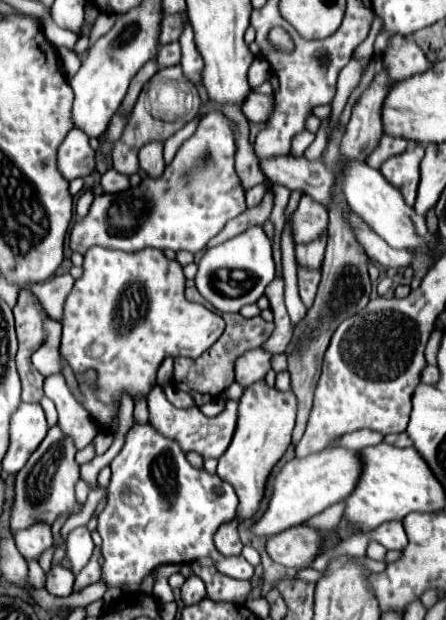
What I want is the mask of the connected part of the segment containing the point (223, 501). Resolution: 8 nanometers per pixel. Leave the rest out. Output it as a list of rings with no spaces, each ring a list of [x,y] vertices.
[[[133,425],[121,453],[111,461],[111,471],[109,501],[97,525],[103,539],[103,579],[109,587],[129,585],[129,591],[137,591],[143,577],[159,565],[189,565],[201,557],[213,559],[223,575],[251,579],[253,567],[241,555],[223,557],[213,543],[219,525],[235,519],[233,487],[217,475],[191,467],[177,441],[159,435],[151,425]]]

